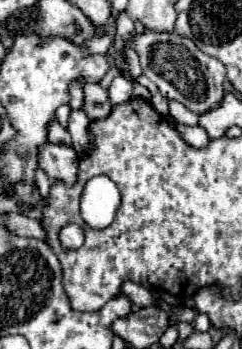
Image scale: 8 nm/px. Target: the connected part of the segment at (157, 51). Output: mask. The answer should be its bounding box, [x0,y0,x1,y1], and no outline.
[131,31,225,113]

